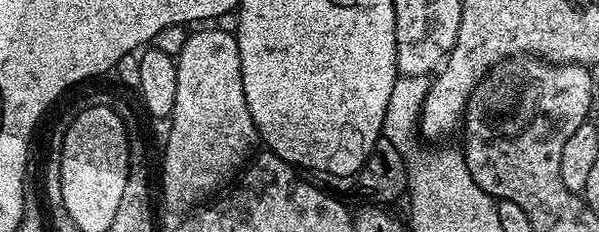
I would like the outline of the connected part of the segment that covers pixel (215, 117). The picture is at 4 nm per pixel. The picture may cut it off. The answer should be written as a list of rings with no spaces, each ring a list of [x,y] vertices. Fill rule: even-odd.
[[[216,25],[206,27],[209,27],[206,31],[194,30],[181,52],[175,57],[175,105],[171,122],[168,124],[169,136],[165,139],[165,160],[161,163],[161,191],[165,194],[165,203],[169,207],[196,208],[204,204],[208,200],[205,198],[220,183],[234,178],[233,171],[240,172],[246,166],[250,158],[249,150],[253,147],[253,139],[255,143],[258,138],[257,127],[251,121],[251,113],[247,109],[247,97],[243,97],[243,73],[239,61],[237,36],[231,32],[221,31]]]

